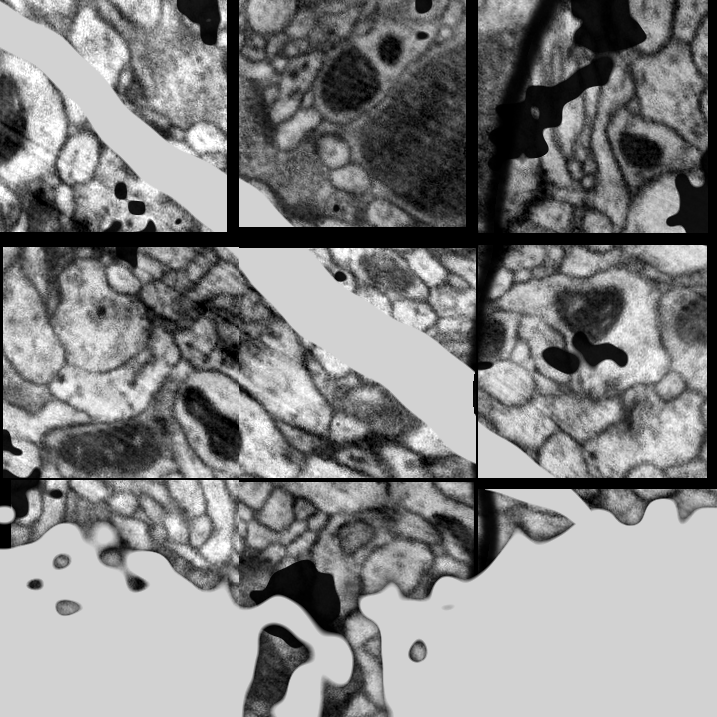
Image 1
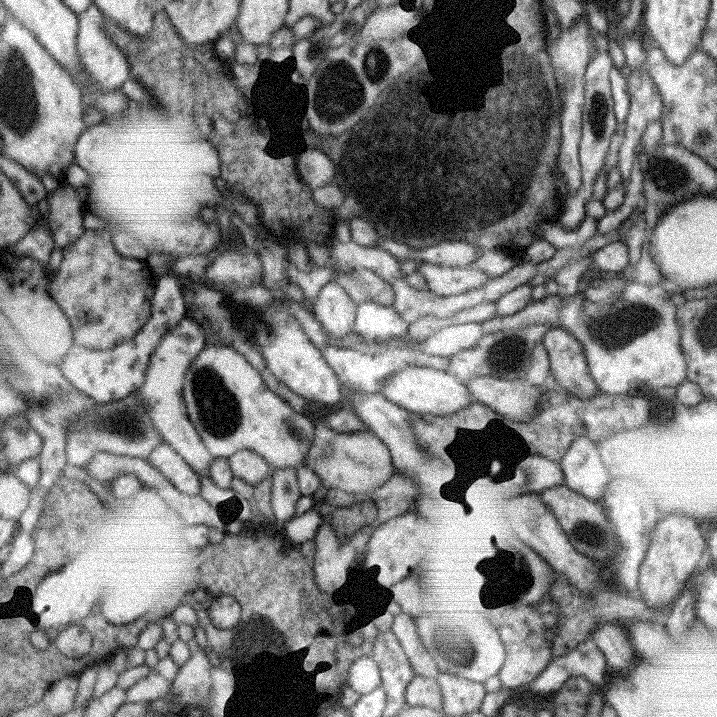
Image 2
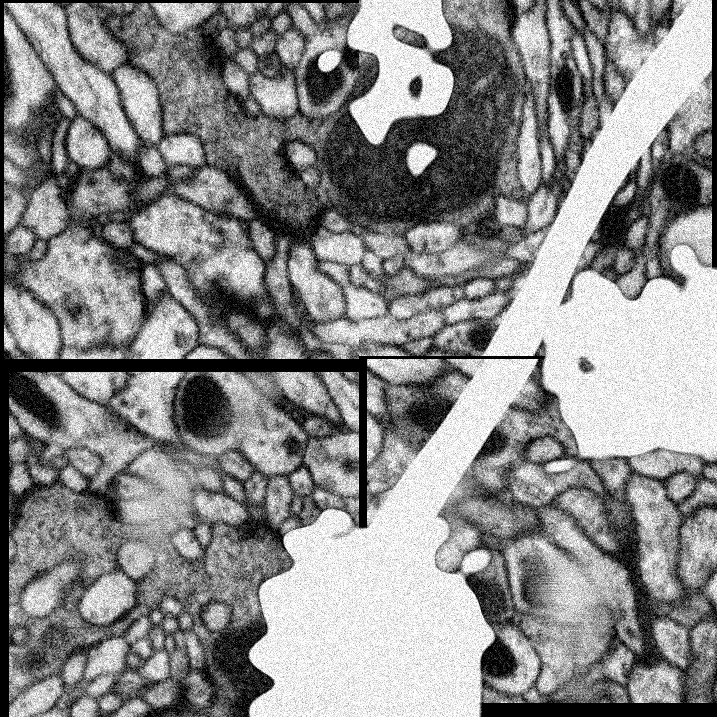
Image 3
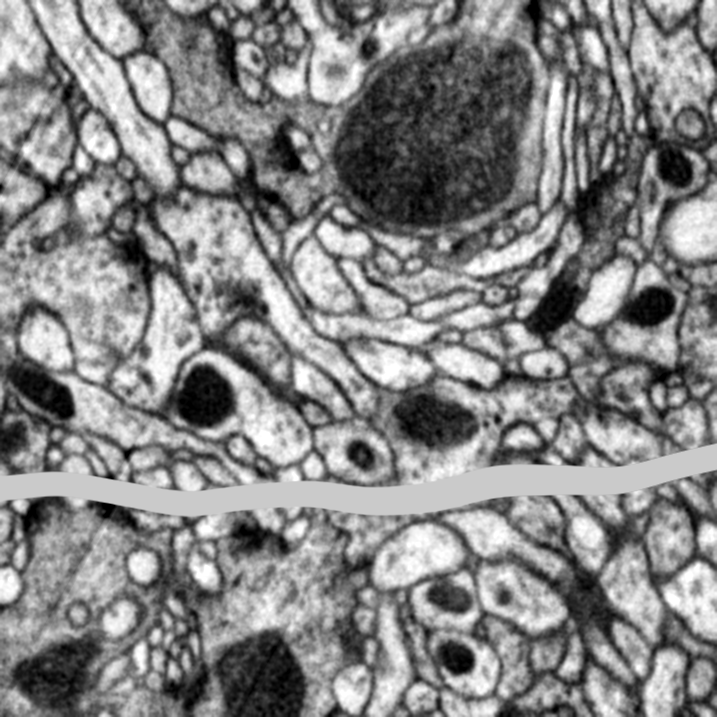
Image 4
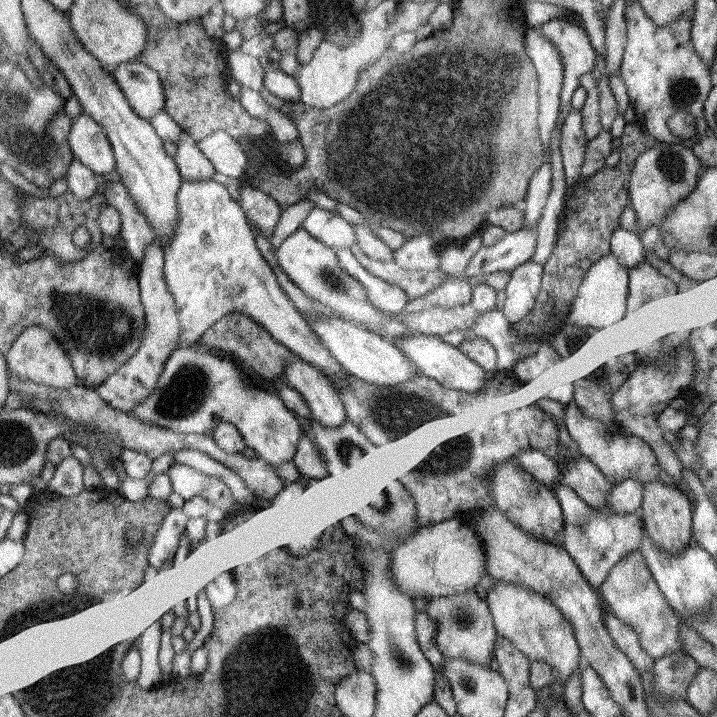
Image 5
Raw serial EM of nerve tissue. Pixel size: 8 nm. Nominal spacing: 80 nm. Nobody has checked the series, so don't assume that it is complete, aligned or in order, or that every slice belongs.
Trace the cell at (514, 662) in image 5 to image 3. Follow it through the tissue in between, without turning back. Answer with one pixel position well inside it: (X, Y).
(555, 644)

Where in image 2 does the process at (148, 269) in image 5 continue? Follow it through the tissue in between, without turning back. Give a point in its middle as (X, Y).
(162, 394)

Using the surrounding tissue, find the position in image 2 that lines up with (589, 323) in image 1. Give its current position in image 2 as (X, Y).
(607, 335)

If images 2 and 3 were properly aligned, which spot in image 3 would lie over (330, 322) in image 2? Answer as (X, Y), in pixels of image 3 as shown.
(322, 317)

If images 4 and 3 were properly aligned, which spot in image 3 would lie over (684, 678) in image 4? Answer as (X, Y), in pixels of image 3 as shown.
(715, 667)

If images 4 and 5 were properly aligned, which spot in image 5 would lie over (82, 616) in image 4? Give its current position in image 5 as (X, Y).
(74, 586)

